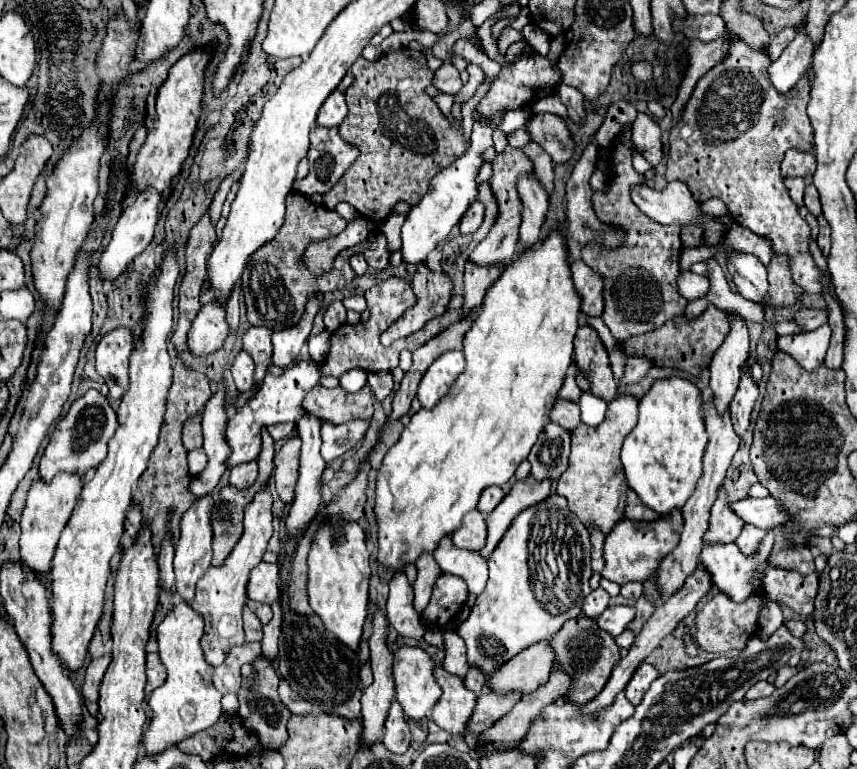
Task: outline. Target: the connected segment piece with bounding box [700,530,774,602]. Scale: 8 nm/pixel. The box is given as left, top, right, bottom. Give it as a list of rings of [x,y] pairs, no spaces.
[[[772,530],[762,540],[762,546],[758,550],[758,554],[754,554],[754,558],[746,558],[738,550],[736,542],[728,542],[728,544],[706,544],[704,550],[702,550],[702,554],[700,554],[700,564],[710,574],[710,580],[712,580],[714,586],[718,586],[730,598],[734,598],[734,600],[740,602],[740,600],[746,600],[746,596],[750,596],[752,592],[760,590],[760,566],[766,564],[766,558],[772,552],[772,544],[774,544],[774,532]]]

